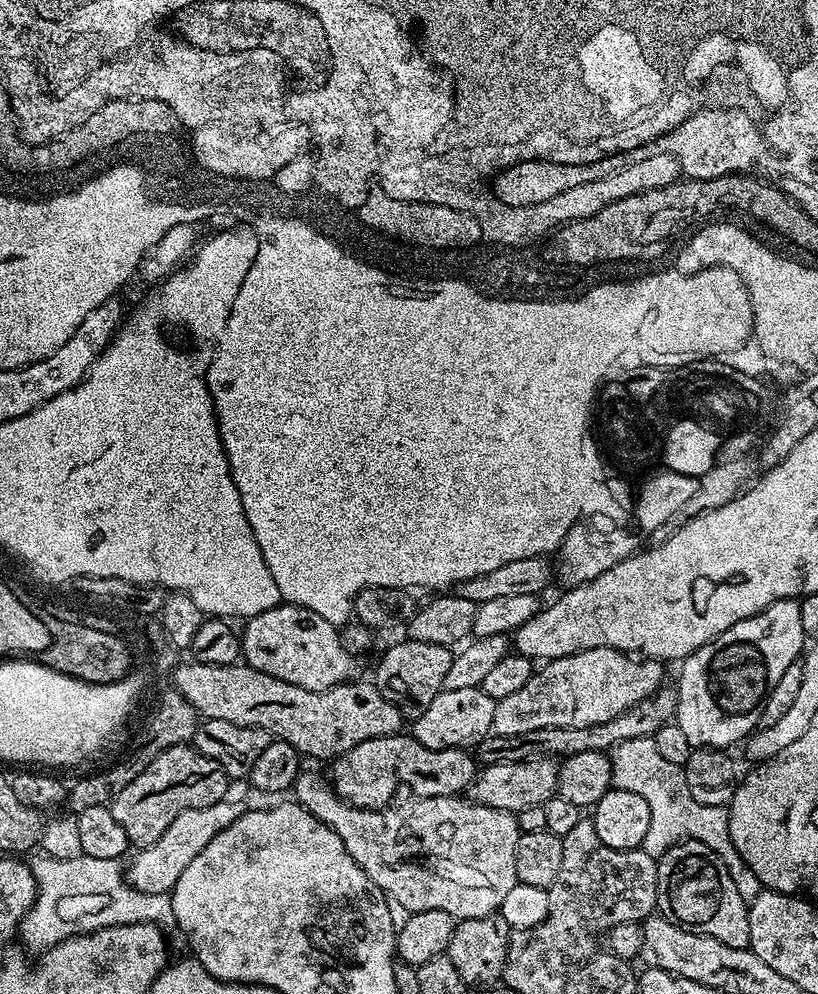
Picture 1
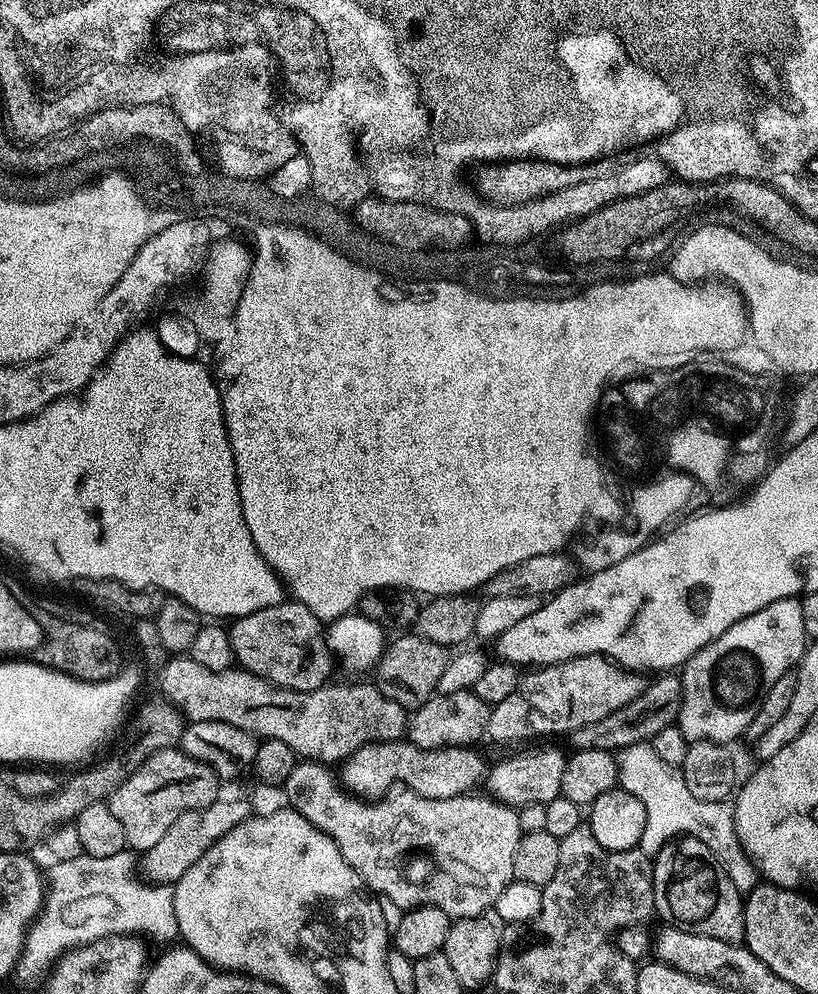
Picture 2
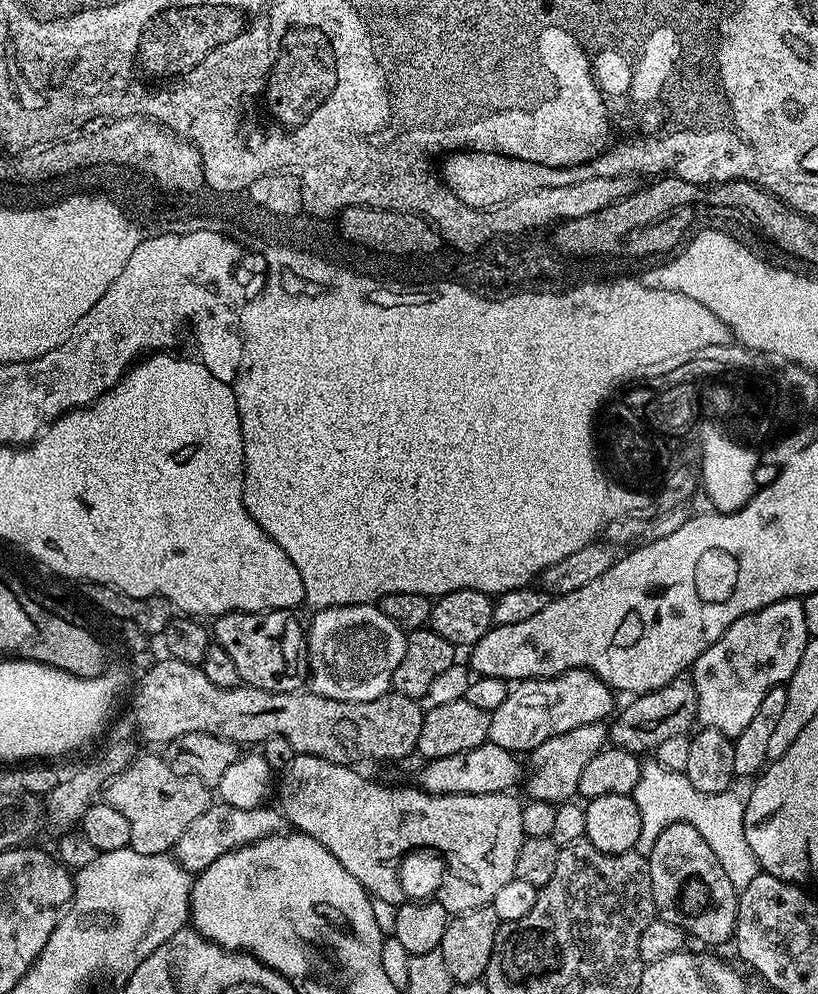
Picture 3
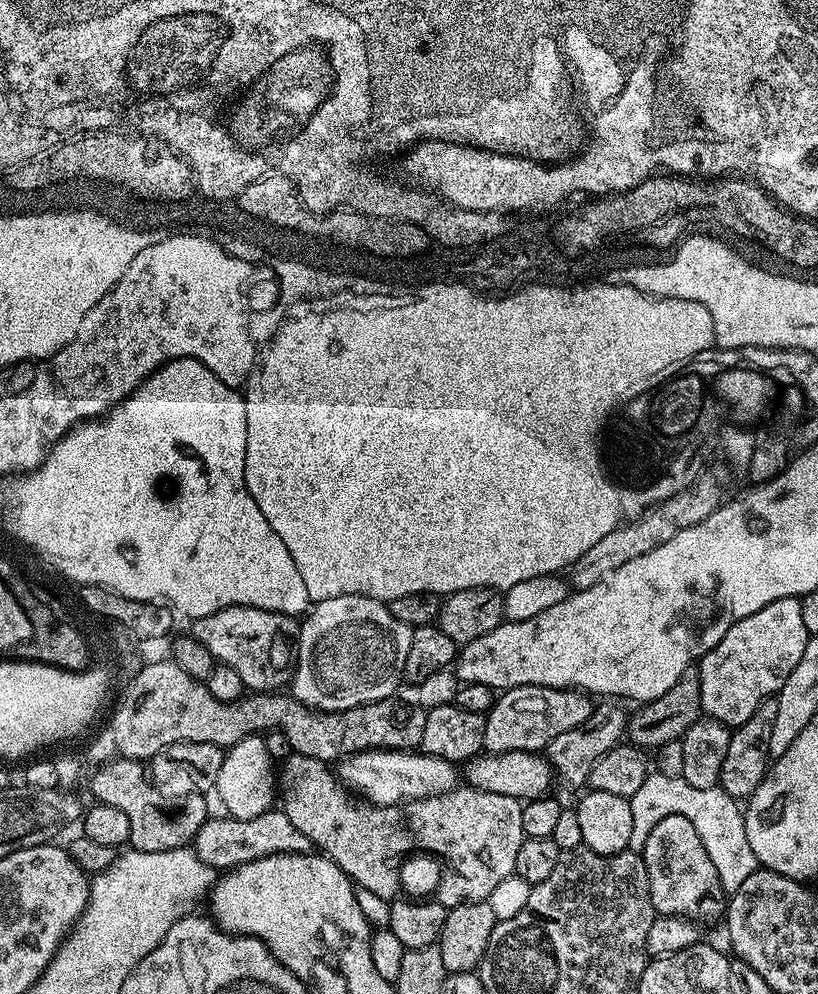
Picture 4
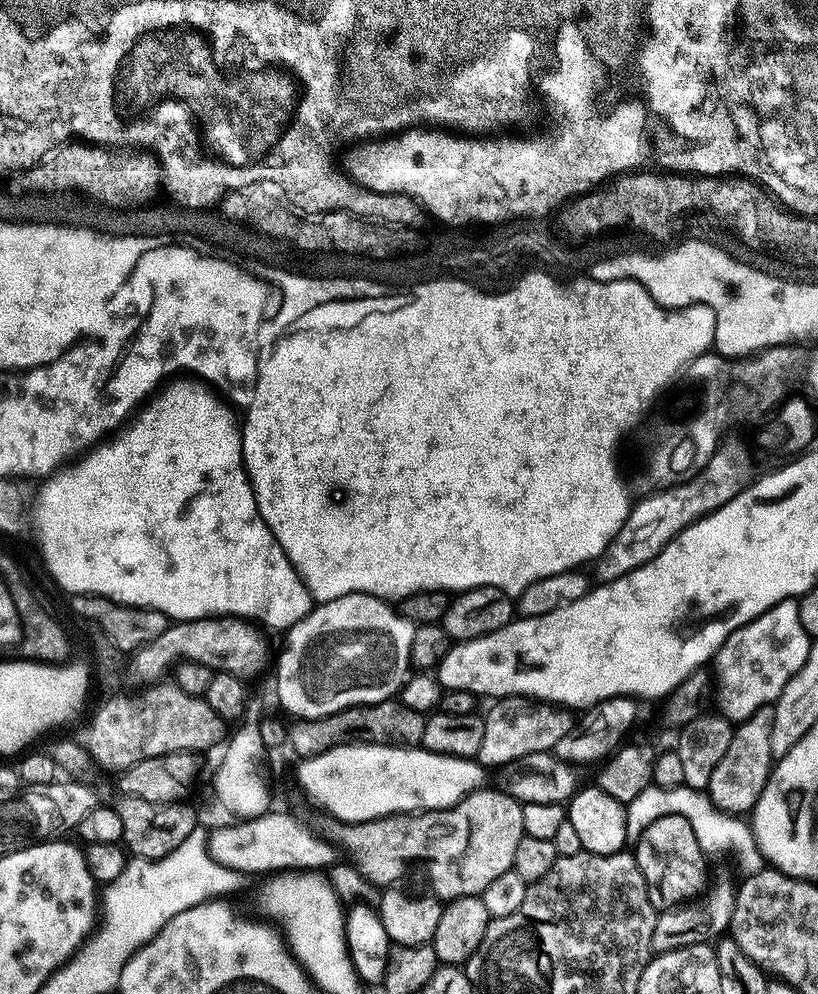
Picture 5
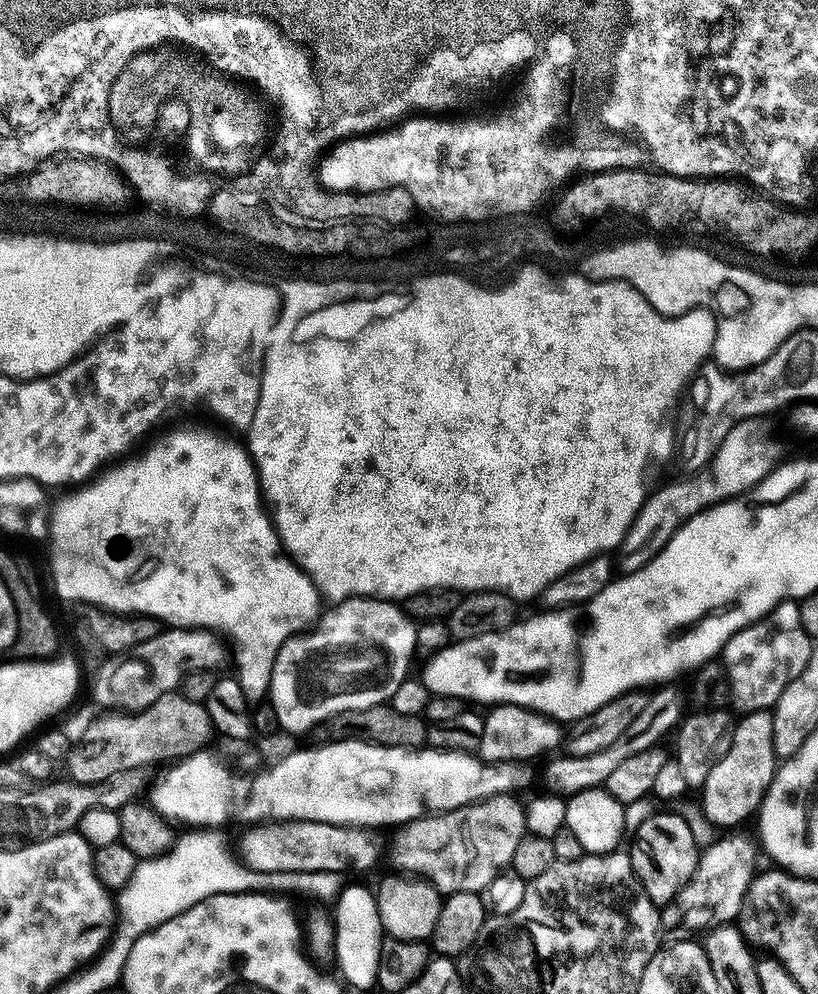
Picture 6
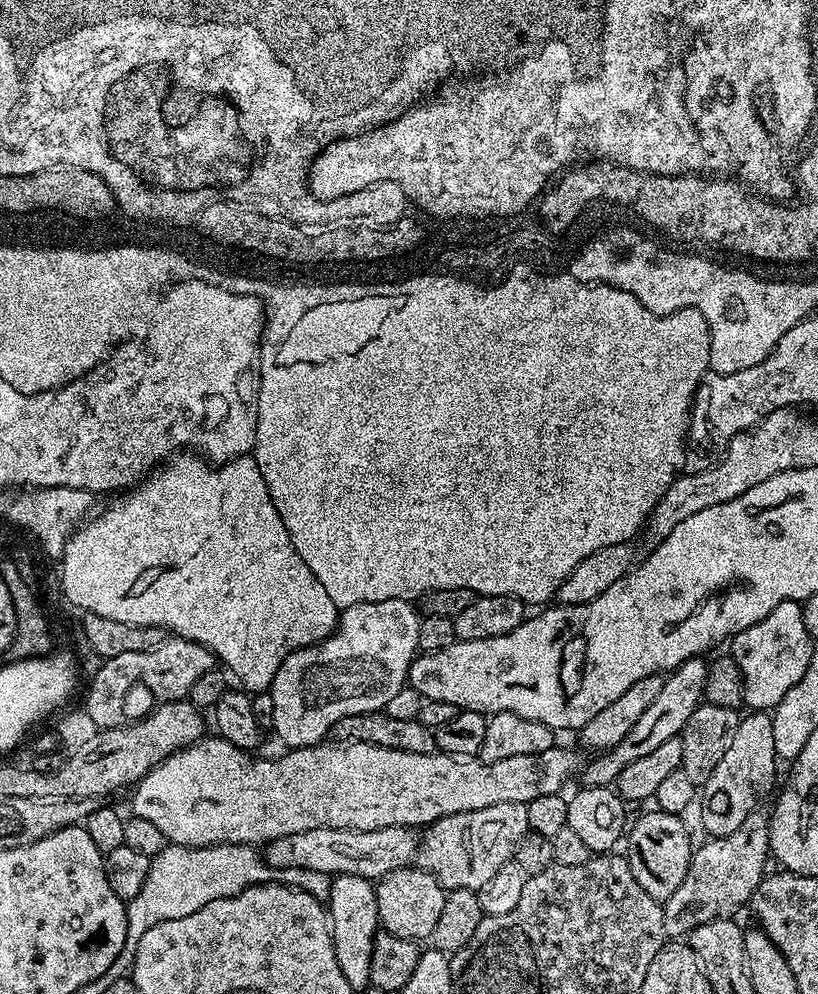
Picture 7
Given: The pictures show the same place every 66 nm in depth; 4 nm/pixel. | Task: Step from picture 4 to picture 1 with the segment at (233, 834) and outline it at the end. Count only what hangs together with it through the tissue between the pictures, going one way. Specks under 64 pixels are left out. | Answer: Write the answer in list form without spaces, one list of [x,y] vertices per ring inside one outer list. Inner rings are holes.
[[[232,799],[219,800],[214,802],[214,806],[182,810],[182,814],[178,814],[178,818],[174,818],[174,822],[170,822],[170,826],[166,826],[162,838],[158,838],[147,848],[139,849],[135,853],[137,856],[129,862],[128,868],[126,864],[126,879],[133,889],[151,896],[171,893],[178,878],[182,878],[182,870],[186,870],[186,866],[190,866],[190,862],[194,862],[194,858],[223,828],[230,826],[237,818],[244,815],[245,805],[242,806],[238,801]]]

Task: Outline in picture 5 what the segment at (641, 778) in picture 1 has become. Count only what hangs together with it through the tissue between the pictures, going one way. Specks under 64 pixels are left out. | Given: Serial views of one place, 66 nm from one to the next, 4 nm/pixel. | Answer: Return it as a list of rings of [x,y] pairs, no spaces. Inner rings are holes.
[[[649,786],[627,804],[626,838],[629,845],[636,845],[642,838],[646,826],[650,822],[658,822],[658,818],[681,816],[694,826],[694,834],[698,838],[698,846],[704,851],[705,857],[725,856],[740,871],[741,877],[758,874],[766,867],[764,856],[760,852],[758,842],[752,833],[752,825],[747,819],[731,812],[724,812],[712,801],[707,791],[681,786],[678,788],[658,788]]]

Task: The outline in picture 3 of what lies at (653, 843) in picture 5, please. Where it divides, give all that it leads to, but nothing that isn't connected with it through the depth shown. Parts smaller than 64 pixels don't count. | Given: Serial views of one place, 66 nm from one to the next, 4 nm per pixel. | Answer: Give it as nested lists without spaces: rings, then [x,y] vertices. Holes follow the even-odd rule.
[[[671,824],[658,834],[658,842],[648,855],[652,897],[659,919],[678,926],[689,937],[704,944],[724,944],[736,934],[738,890],[726,878],[714,850],[706,846],[706,838],[689,824]]]

